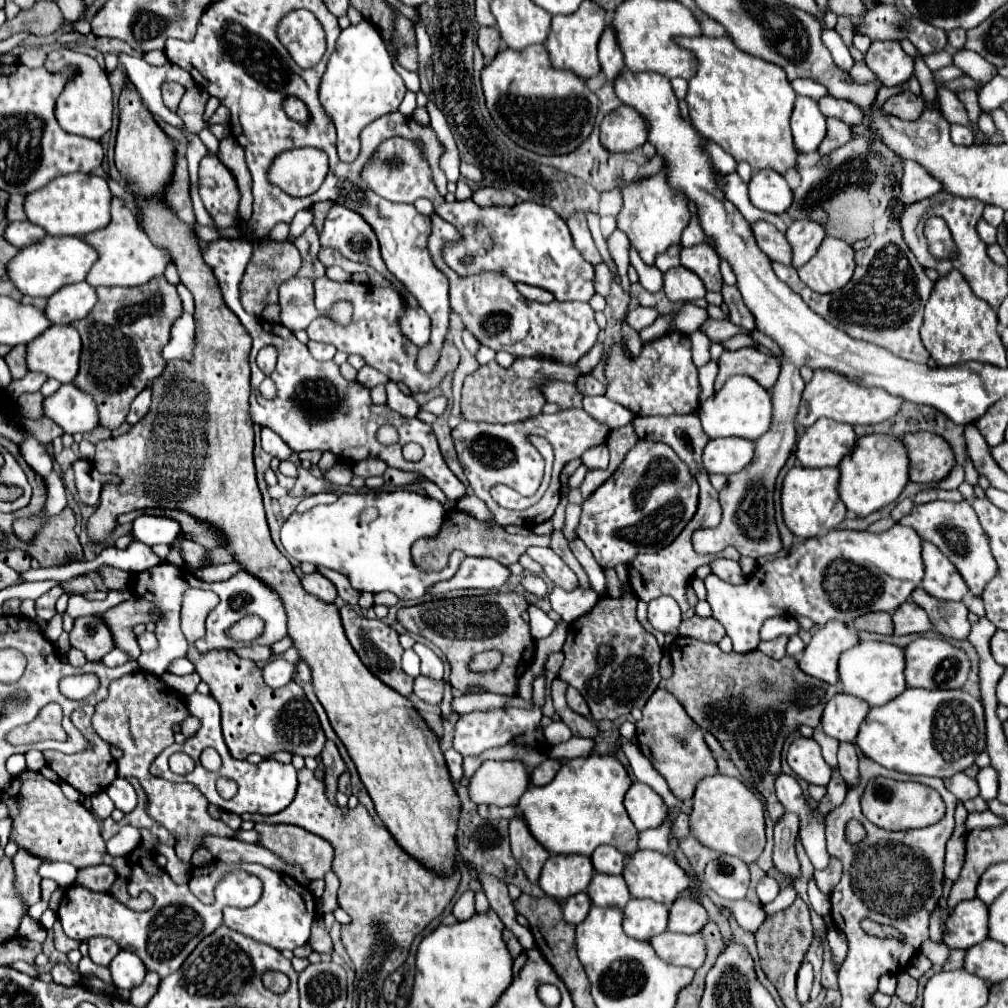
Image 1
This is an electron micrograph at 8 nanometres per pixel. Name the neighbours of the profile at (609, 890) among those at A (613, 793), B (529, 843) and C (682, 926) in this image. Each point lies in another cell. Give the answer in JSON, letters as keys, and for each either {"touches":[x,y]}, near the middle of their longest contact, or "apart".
{"A":"apart","B":"apart","C":"apart"}

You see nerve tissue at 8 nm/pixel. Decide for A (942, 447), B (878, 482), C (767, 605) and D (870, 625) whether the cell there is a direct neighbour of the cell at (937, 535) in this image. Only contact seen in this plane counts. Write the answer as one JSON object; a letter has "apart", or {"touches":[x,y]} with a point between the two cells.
{"A":"apart","B":"apart","C":{"touches":[912,528]},"D":"apart"}

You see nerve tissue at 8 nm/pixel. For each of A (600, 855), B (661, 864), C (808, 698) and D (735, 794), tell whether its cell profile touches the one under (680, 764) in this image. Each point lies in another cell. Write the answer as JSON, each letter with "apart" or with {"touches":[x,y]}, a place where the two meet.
{"A":"apart","B":"apart","C":{"touches":[682,707]},"D":{"touches":[699,781]}}

